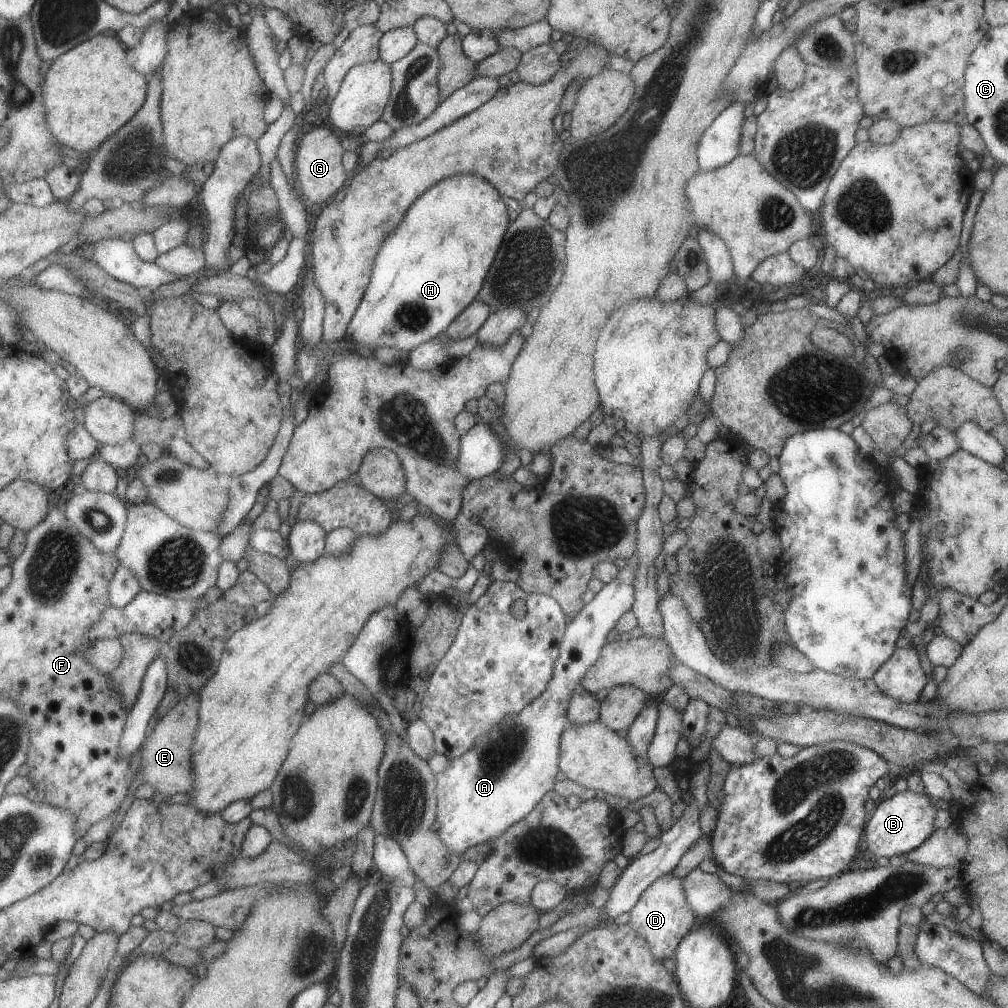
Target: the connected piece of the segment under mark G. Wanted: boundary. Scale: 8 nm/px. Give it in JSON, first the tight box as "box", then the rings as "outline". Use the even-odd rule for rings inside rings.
{"box":[294,128,346,206],"outline":[[[314,128],[306,131],[297,140],[294,169],[299,180],[299,196],[309,205],[323,206],[334,197],[345,182],[346,171],[341,166],[341,143],[337,140],[337,133],[333,129]]]}

